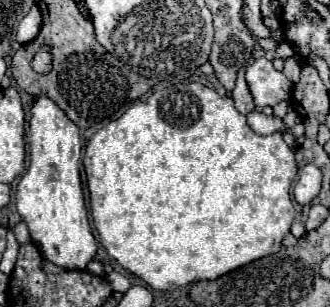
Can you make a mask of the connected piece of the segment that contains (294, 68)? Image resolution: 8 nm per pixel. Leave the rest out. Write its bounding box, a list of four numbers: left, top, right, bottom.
[283,58,301,85]

